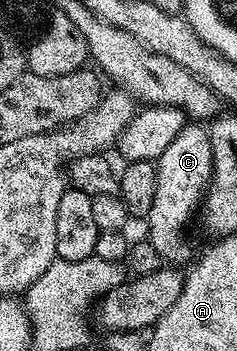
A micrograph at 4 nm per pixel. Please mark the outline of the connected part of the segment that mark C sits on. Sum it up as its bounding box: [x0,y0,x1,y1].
[147,122,213,266]

